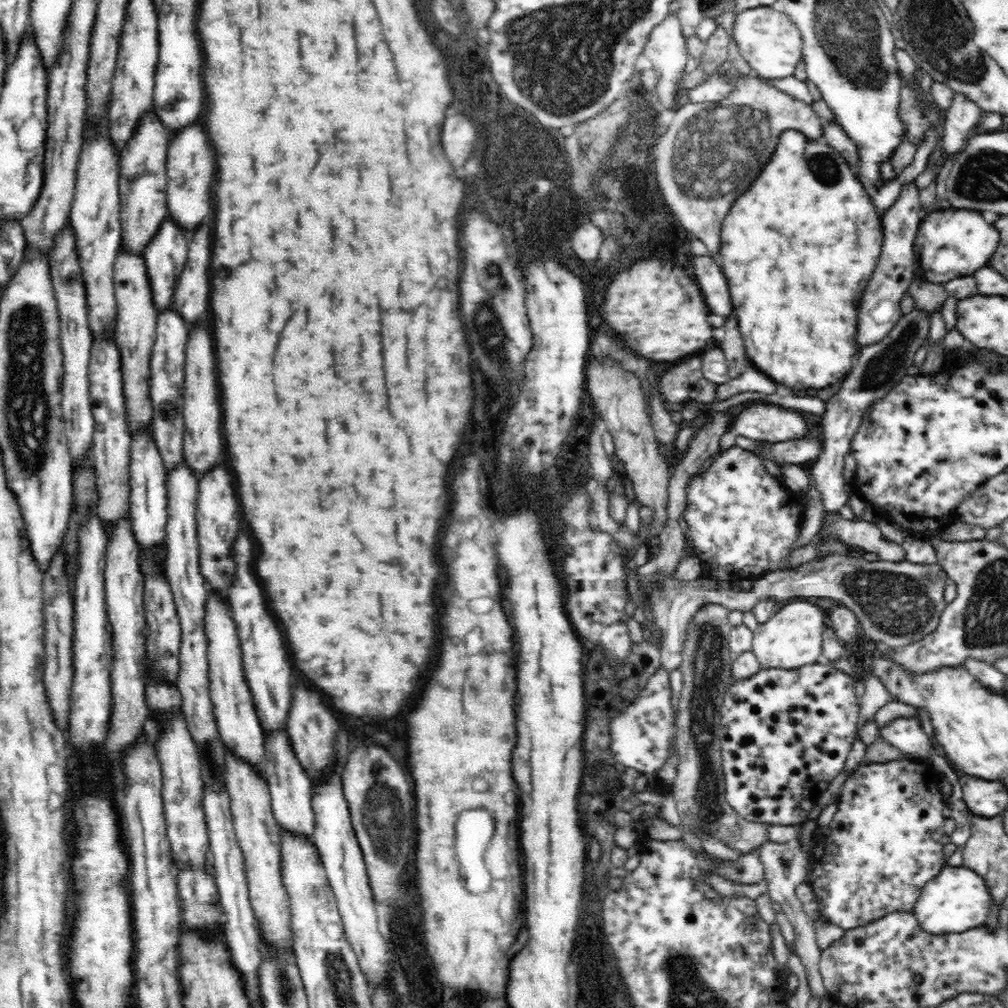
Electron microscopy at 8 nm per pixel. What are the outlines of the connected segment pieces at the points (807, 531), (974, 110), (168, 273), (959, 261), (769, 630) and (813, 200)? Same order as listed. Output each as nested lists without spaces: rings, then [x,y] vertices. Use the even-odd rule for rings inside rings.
[[[814,485],[808,492],[804,492],[803,496],[807,498],[804,520],[801,531],[798,533],[796,540],[794,540],[793,547],[789,550],[790,553],[795,549],[808,546],[822,528],[823,508],[818,491],[815,489]]]
[[[955,93],[950,108],[946,109],[938,148],[949,153],[961,151],[971,133],[978,130],[981,118],[982,110],[975,102]]]
[[[166,217],[159,226],[159,231],[144,247],[144,262],[146,267],[148,267],[148,280],[150,287],[152,287],[152,300],[158,312],[160,309],[172,305],[180,273],[184,270],[189,242],[184,234],[186,234],[186,231],[181,230],[180,226],[177,226],[172,218]]]
[[[972,209],[932,210],[932,212],[924,215],[915,238],[913,278],[921,278],[921,280],[925,280],[930,284],[944,285],[946,282],[954,280],[954,278],[972,275],[975,270],[987,266],[998,246],[998,229],[993,224],[986,223],[980,214],[972,212]]]
[[[794,602],[782,607],[764,624],[753,630],[751,651],[759,662],[760,668],[802,668],[808,664],[818,663],[824,628],[824,612],[808,602]]]
[[[788,129],[779,137],[774,151],[769,156],[764,172],[756,175],[756,180],[748,186],[748,192],[740,193],[740,200],[732,206],[732,212],[724,217],[720,229],[720,246],[716,259],[722,272],[728,280],[728,288],[734,304],[734,314],[738,318],[737,326],[745,345],[747,359],[766,376],[774,378],[773,382],[790,384],[794,390],[822,390],[824,387],[839,384],[852,370],[851,358],[859,351],[856,345],[856,312],[866,288],[872,278],[872,270],[876,268],[883,243],[883,230],[881,218],[875,211],[875,205],[867,193],[867,189],[859,183],[855,176],[854,168],[843,155],[833,150],[825,142],[810,140],[802,132]]]

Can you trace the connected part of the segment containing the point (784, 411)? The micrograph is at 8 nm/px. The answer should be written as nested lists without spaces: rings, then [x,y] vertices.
[[[752,404],[733,420],[733,427],[724,434],[724,449],[734,444],[734,437],[744,436],[758,442],[800,440],[809,430],[803,412],[778,404]]]

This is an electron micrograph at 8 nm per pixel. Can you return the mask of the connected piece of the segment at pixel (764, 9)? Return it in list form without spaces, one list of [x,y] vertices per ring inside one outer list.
[[[759,6],[738,12],[731,37],[736,42],[740,56],[749,64],[752,75],[765,80],[782,80],[794,76],[802,58],[802,35],[790,15],[779,6]]]

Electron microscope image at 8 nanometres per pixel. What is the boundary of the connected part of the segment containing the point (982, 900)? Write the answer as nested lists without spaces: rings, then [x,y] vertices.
[[[948,864],[946,868],[941,869],[938,876],[924,886],[911,911],[915,912],[919,927],[924,932],[940,936],[942,933],[968,932],[972,928],[985,925],[990,910],[991,895],[983,878],[971,869]]]

